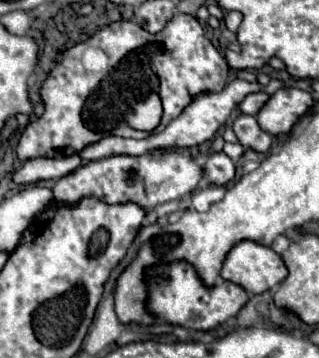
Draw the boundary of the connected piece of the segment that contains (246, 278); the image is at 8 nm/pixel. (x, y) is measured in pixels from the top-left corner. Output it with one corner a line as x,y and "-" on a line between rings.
240,241
226,255
220,275
226,281
244,287
248,293
264,293
282,283
288,269
282,257
270,247
254,241

